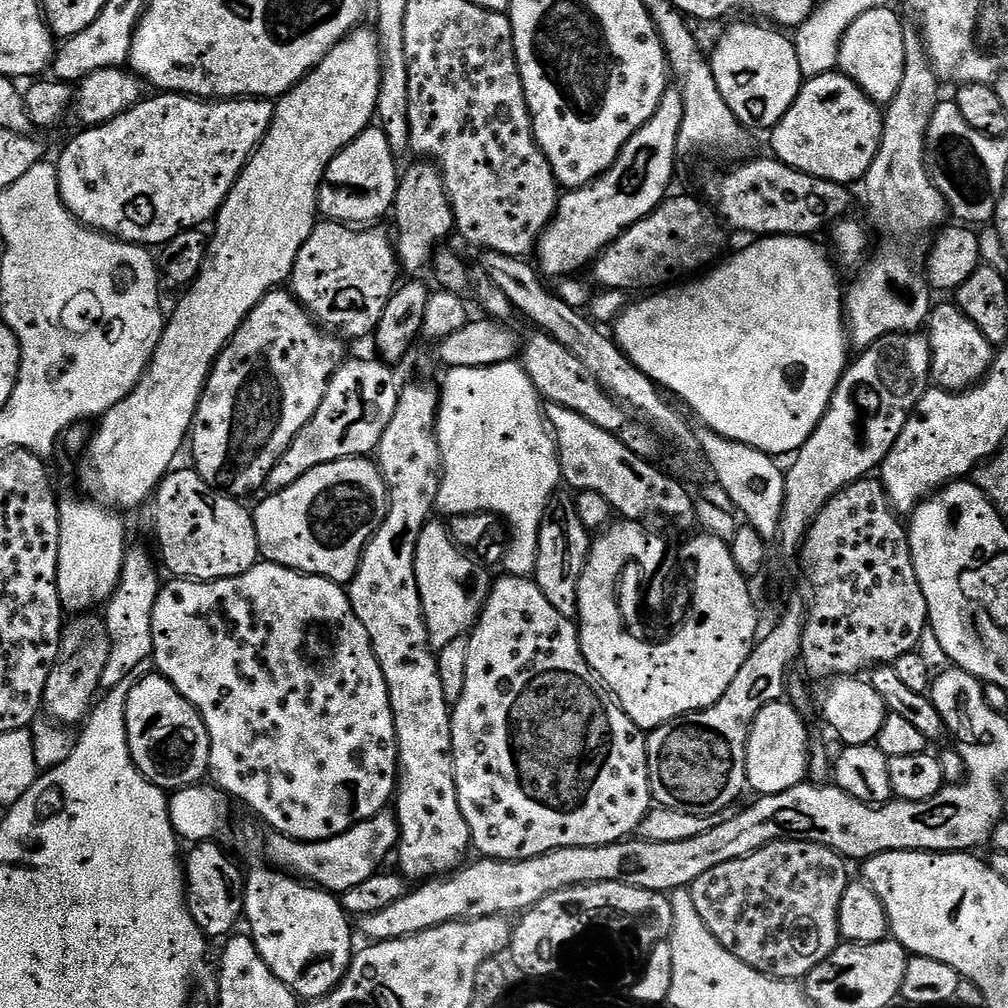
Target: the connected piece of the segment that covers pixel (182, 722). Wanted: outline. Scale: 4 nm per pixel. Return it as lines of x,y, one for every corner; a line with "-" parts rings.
145,674
132,685
126,698
126,734
136,769
165,790
181,783
179,764
191,752
200,748
200,764
210,762
210,738
198,710
159,674

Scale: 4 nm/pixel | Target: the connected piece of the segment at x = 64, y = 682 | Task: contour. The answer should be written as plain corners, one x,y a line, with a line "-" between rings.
88,614
73,615
65,623
64,631
60,633
58,658
50,670
50,678
46,678
42,708
45,713
49,712
53,716
49,717
60,726
76,723
79,725
92,711
100,688
102,670
106,668
106,658
110,656
112,643
108,638
105,617
84,615

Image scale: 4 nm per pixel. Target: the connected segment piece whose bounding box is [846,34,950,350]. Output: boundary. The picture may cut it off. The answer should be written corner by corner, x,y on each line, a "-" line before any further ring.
905,35
904,45
906,62
902,74
902,86
898,86
898,94
894,94
894,98
886,106
880,149
862,181
862,187
868,191
868,200
872,203
872,220
884,231
884,241
877,248
875,245
874,251
867,257
863,265
864,273
860,276
860,289
857,292
849,291
846,296
846,323
850,340
855,347
857,344
857,349
860,350
869,348
884,336
893,336
896,332
920,332
925,327
934,307
934,299
932,300
934,292
922,271
920,239
927,232
935,233
945,223
943,220
949,219
950,216
948,204
934,186
928,173
928,163
924,161
930,118
934,118
934,110
942,103
942,96
940,96
942,81
932,69
932,61
928,59
923,35

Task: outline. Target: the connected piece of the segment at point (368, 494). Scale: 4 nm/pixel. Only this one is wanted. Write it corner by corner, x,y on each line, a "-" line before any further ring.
368,458
314,466
286,490
265,497
254,508
261,557
269,564
321,576
341,586
351,584
364,547
388,512
388,485
379,467

